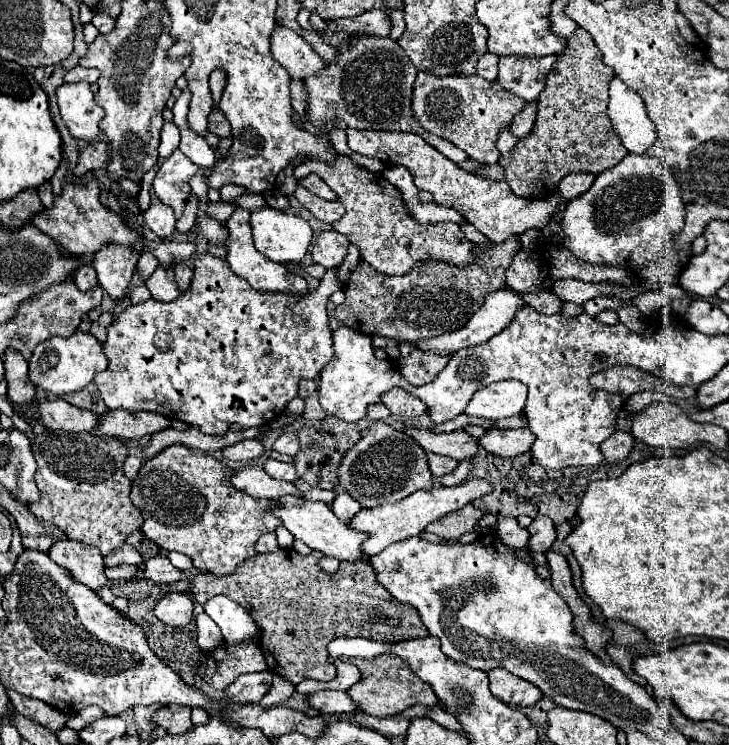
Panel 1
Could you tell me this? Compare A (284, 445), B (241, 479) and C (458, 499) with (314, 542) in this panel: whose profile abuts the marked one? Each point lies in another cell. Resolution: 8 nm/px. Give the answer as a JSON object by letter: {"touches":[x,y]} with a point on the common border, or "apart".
{"A":"apart","B":{"touches":[288,495]},"C":{"touches":[364,541]}}

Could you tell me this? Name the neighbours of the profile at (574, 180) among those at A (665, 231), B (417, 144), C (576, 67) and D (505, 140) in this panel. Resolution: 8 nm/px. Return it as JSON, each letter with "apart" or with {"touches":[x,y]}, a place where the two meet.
{"A":{"touches":[583,192]},"B":{"touches":[562,196]},"C":{"touches":[574,172]},"D":"apart"}

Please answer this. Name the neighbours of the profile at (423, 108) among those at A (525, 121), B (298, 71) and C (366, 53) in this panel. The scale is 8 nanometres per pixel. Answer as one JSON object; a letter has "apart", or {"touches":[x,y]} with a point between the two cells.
{"A":{"touches":[516,113]},"B":"apart","C":{"touches":[445,139]}}

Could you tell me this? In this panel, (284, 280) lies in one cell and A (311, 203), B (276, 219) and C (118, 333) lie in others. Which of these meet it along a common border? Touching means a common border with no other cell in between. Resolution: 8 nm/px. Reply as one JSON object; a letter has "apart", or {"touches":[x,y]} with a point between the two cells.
{"A":"apart","B":{"touches":[256,248]},"C":{"touches":[259,290]}}

